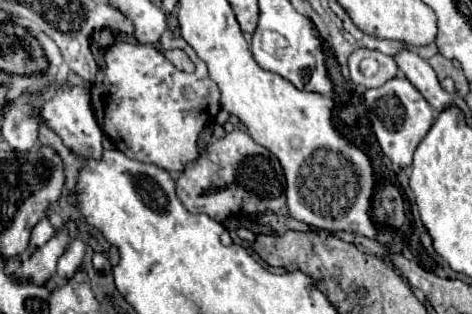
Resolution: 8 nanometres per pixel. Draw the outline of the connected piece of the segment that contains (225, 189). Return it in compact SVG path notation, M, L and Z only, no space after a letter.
M232 130L232 132L226 134L224 138L214 140L214 142L212 142L206 150L202 150L202 152L200 152L200 156L198 156L192 164L186 164L182 176L176 180L176 194L178 194L178 200L180 200L192 214L208 214L208 216L214 218L216 222L224 222L230 214L238 214L238 212L248 214L248 216L262 216L262 214L266 214L266 212L274 212L274 214L280 214L280 216L288 216L288 208L286 208L286 180L284 180L284 172L282 172L282 168L280 168L278 158L272 156L264 146L256 144L244 130Z

